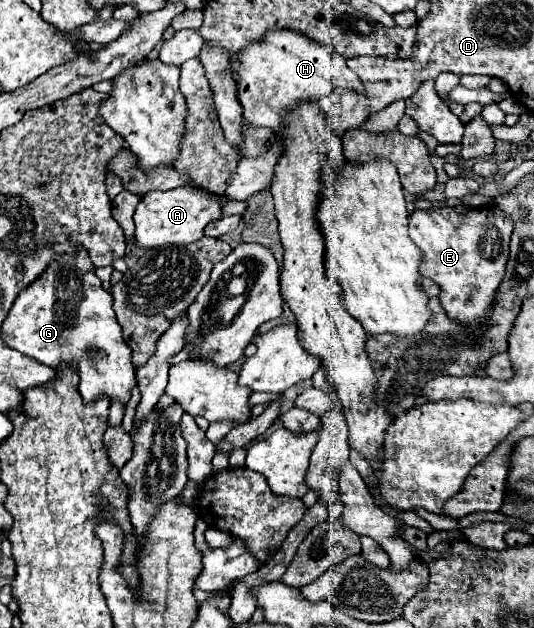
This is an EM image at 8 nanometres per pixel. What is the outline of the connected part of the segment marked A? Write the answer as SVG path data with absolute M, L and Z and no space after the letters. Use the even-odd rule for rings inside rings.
M174 188L168 192L152 192L144 194L136 206L134 214L134 244L140 248L160 248L168 244L192 244L204 236L206 224L220 218L222 204L204 194L198 188Z

